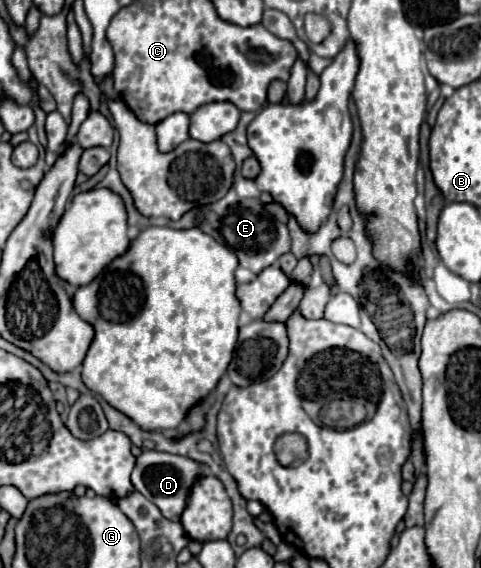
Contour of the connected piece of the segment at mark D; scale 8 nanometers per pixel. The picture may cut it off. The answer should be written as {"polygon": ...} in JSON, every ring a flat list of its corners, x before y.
{"polygon":[[147,450,137,458,135,470,131,474,131,482,135,486,137,492,141,492,147,500,151,500,165,518,179,522,181,514,187,506,189,494,193,484,205,476,207,466,203,462,191,460,187,456,179,456,179,454,169,454,169,452,157,452,157,450]]}

